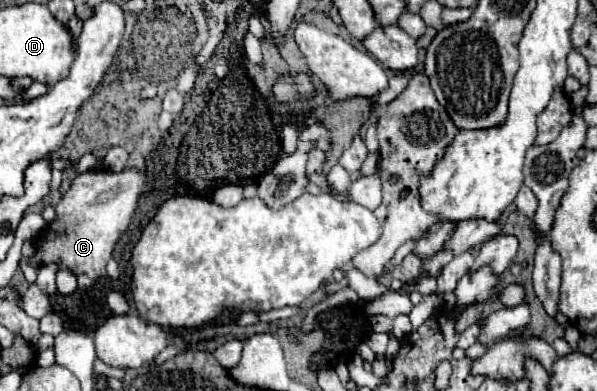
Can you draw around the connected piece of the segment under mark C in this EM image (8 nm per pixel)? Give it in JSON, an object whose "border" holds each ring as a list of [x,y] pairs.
{"border":[[[131,168],[123,172],[89,170],[77,174],[69,192],[57,204],[57,220],[47,226],[53,240],[39,240],[35,252],[35,266],[49,262],[63,262],[63,268],[75,274],[89,274],[91,278],[105,276],[105,266],[111,260],[117,240],[127,230],[137,212],[139,198],[151,192],[151,182],[145,172]]]}

